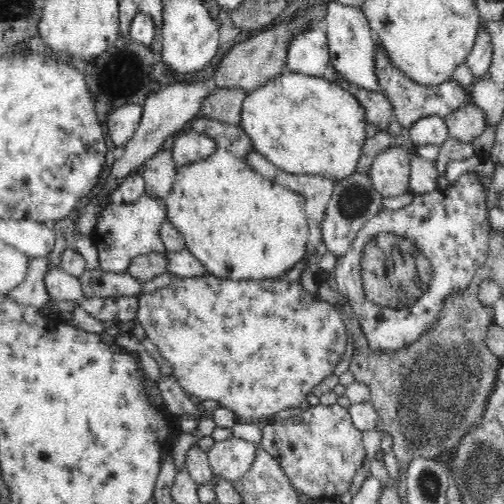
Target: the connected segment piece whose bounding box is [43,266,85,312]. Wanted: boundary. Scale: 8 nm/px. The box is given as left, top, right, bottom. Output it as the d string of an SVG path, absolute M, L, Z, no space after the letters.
M59 266L48 270L44 281L46 281L46 289L48 289L51 298L51 302L43 307L46 312L50 312L58 301L79 302L82 298L85 298L80 279L68 274Z

